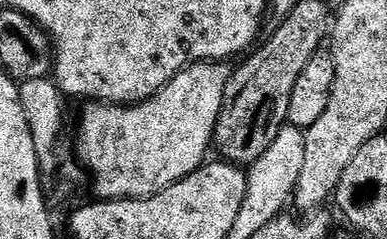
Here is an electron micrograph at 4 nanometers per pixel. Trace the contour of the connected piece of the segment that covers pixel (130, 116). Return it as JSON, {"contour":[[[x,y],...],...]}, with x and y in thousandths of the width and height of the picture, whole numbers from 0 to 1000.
{"contour":[[[587,255],[494,264],[475,297],[457,301],[395,406],[362,431],[300,439],[227,427],[204,498],[194,615],[204,628],[207,674],[235,728],[235,782],[256,812],[248,820],[258,837],[380,833],[522,699],[537,661],[535,628],[543,636],[550,615],[556,527],[599,293],[599,268]]]}

